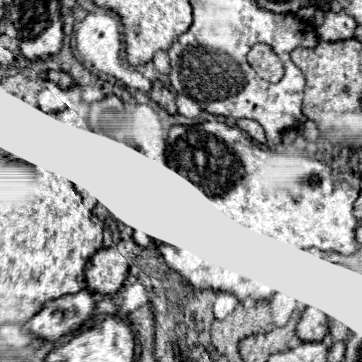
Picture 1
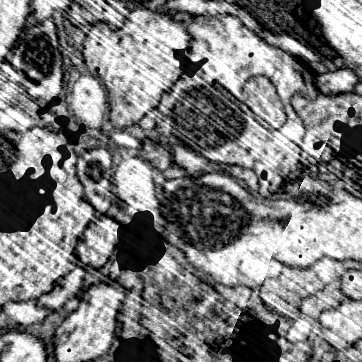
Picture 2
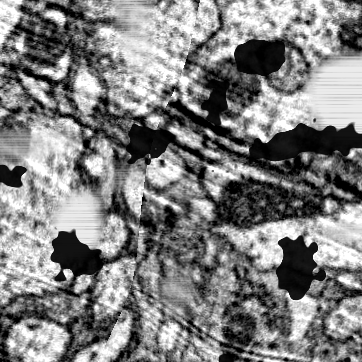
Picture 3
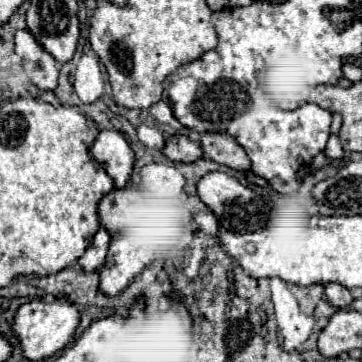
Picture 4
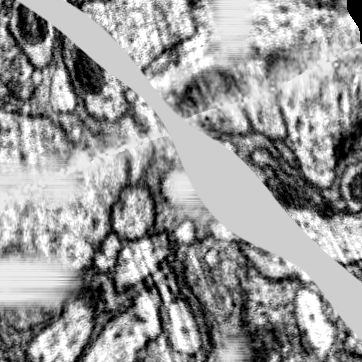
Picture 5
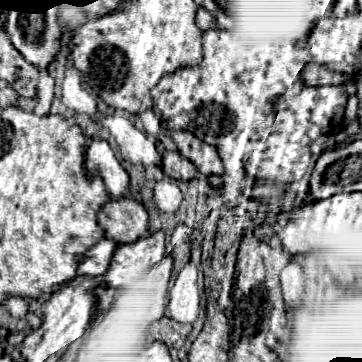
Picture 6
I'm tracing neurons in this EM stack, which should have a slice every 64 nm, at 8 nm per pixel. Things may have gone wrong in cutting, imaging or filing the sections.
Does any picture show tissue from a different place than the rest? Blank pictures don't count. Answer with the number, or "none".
none

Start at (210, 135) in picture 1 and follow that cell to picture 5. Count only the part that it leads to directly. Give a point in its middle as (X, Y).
(307, 223)

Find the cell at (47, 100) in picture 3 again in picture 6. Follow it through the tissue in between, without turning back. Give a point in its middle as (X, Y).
(19, 75)

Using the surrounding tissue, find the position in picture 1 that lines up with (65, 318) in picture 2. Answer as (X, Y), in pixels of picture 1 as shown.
(70, 339)

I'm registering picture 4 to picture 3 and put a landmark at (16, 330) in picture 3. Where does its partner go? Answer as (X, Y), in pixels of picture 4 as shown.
(18, 315)

